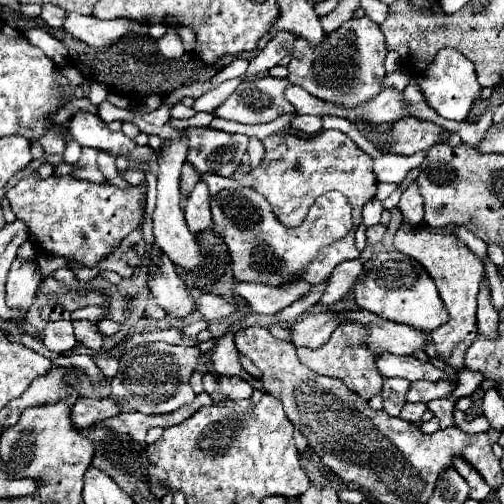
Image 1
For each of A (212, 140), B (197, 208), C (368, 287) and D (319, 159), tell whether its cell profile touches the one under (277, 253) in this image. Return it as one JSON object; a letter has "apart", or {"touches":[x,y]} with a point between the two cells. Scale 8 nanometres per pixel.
{"A":{"touches":[217,174]},"B":{"touches":[209,201]},"C":"apart","D":{"touches":[308,209]}}

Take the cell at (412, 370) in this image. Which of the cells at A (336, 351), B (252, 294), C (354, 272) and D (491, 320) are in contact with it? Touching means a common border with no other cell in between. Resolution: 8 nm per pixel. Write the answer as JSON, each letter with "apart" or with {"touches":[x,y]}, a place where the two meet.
{"A":{"touches":[376,366]},"B":"apart","C":"apart","D":"apart"}

